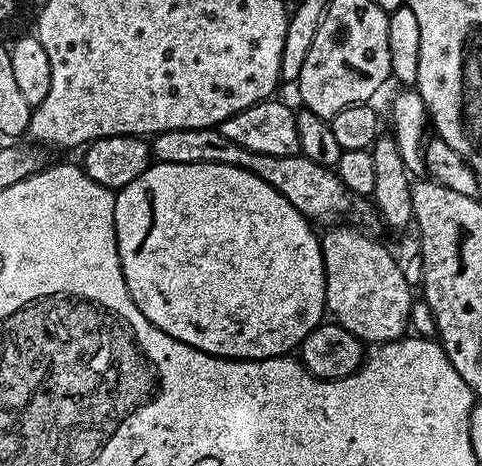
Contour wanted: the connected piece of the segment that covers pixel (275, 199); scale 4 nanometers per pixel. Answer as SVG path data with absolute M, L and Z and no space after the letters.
M151 163L149 168L144 170L144 174L140 174L140 178L136 178L132 182L128 182L128 186L124 186L115 195L114 198L114 221L116 222L116 242L118 243L118 253L120 254L120 266L124 274L124 282L128 286L128 294L132 294L132 302L136 302L136 306L140 310L140 314L144 314L144 318L148 318L148 322L152 322L160 330L164 330L164 334L168 334L174 340L184 342L188 346L192 346L196 350L204 350L213 356L226 356L230 360L267 360L273 356L284 356L301 349L304 338L308 338L308 334L312 334L312 330L316 330L316 326L323 323L324 317L327 315L326 310L326 271L324 270L324 262L322 261L322 242L319 233L314 233L311 221L303 216L300 210L296 210L296 206L292 206L292 202L288 202L288 198L284 198L272 186L268 186L268 182L264 182L256 174L252 174L247 168L237 168L236 166L228 166L227 164L159 164Z

